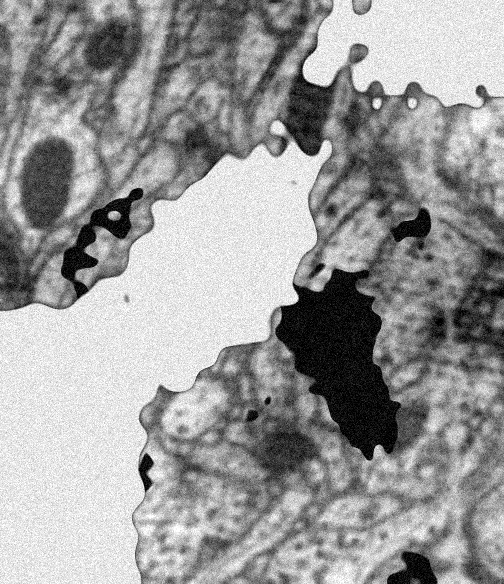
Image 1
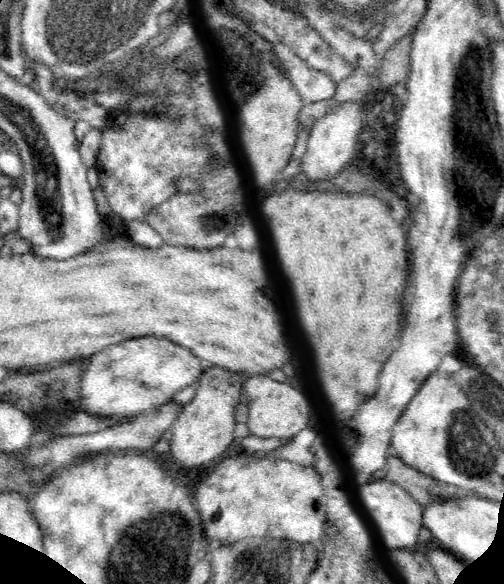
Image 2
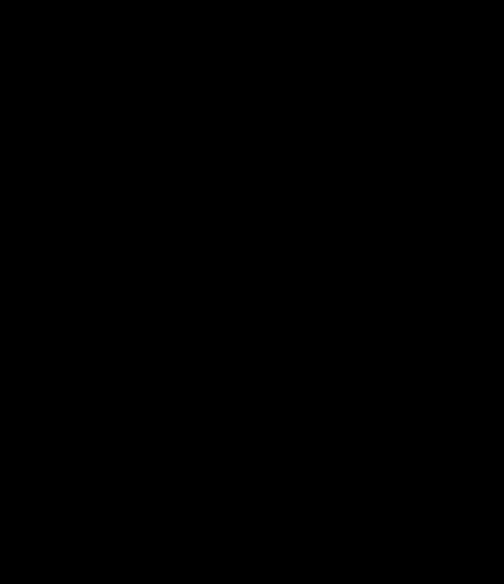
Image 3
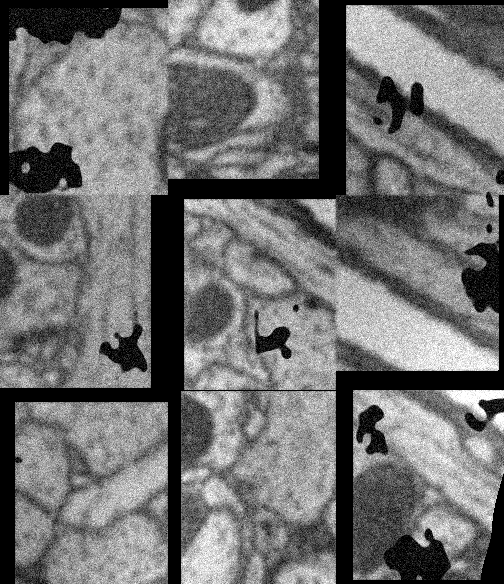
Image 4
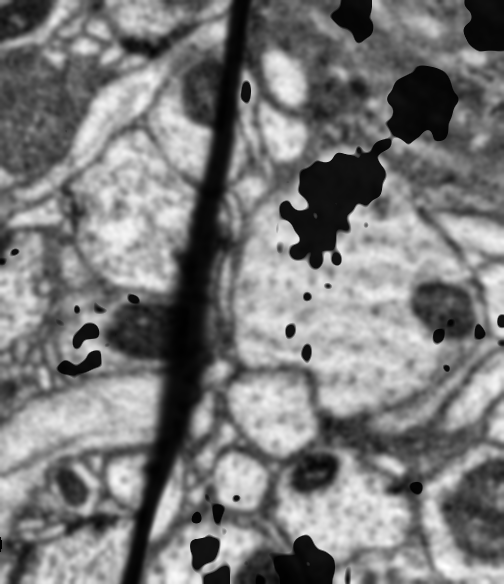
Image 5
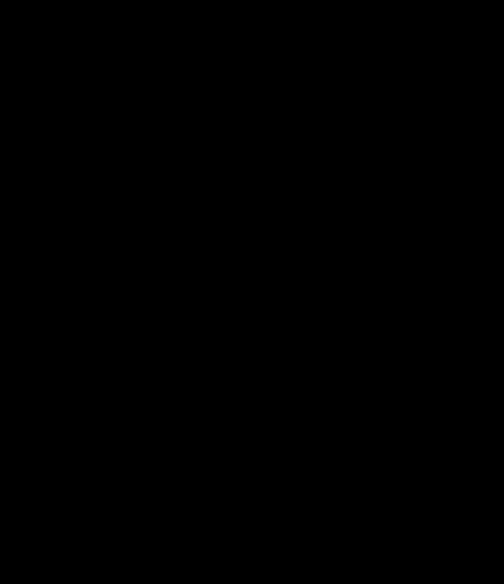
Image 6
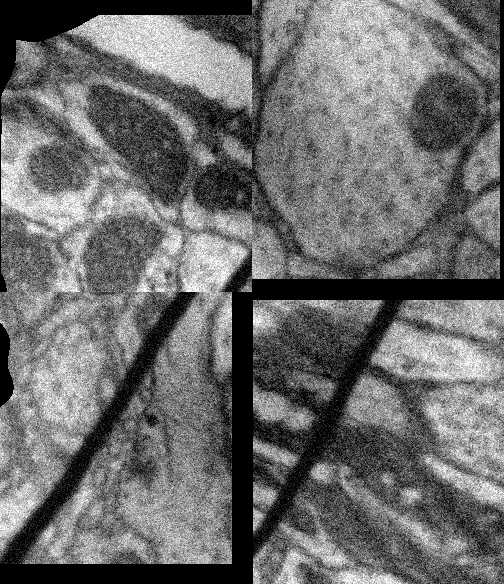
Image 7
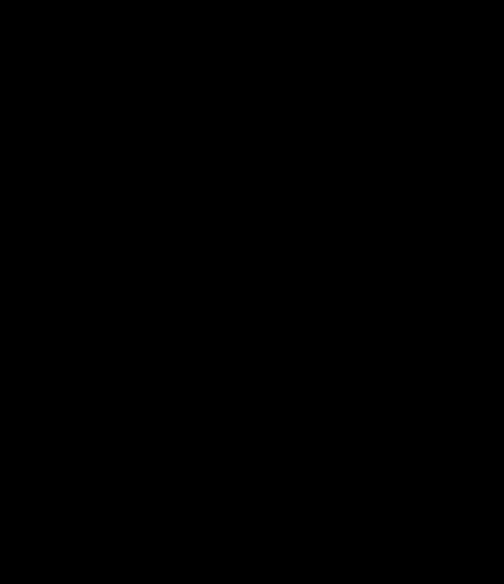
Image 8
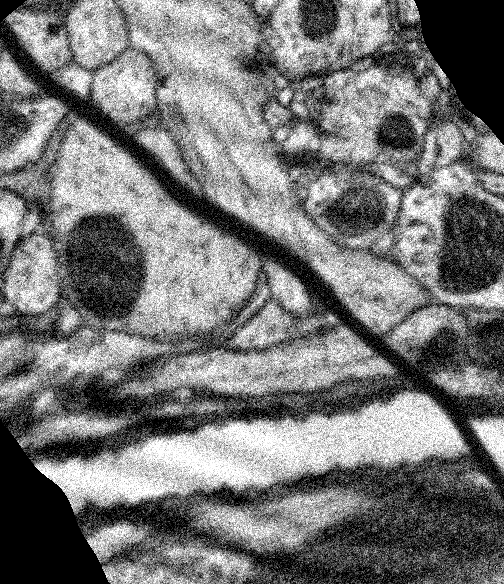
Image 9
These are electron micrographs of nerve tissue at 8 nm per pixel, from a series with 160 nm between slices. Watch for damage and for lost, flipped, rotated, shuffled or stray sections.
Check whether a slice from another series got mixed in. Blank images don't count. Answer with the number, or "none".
1

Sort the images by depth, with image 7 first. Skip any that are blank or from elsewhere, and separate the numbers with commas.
7, 9, 4, 5, 2

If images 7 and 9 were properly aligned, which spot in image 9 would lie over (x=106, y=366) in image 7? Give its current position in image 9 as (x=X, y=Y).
(x=365, y=127)

